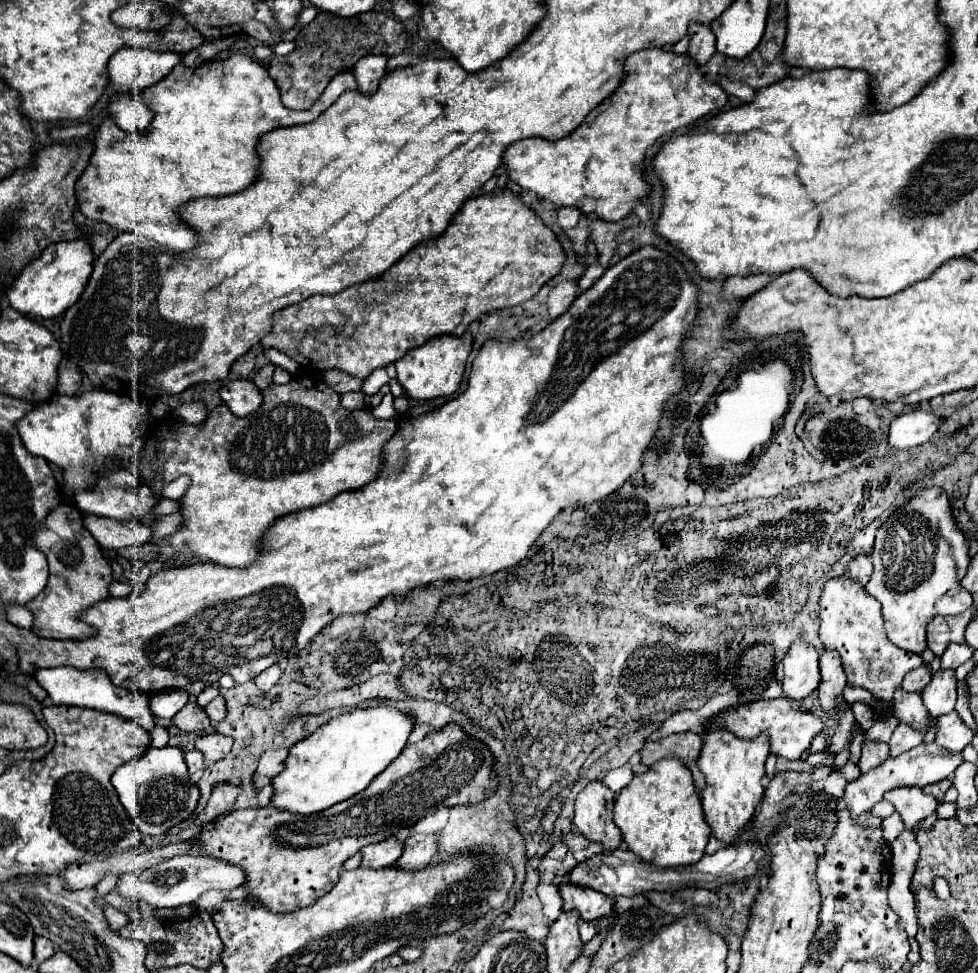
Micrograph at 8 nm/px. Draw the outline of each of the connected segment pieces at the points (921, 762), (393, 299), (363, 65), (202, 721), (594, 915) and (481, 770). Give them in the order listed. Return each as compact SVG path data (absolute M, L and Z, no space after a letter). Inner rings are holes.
M922 742L920 746L900 754L896 758L888 758L876 770L870 770L868 774L862 774L858 780L848 782L846 788L844 788L842 800L846 802L846 810L850 812L850 818L856 820L860 814L868 812L876 802L880 802L886 792L890 792L894 788L904 788L904 786L924 788L928 784L940 782L944 778L950 778L954 774L954 770L960 766L960 762L962 762L960 754L952 754L952 752L944 750L942 746L936 746L934 742L930 742L930 744Z
M496 190L492 194L468 198L458 214L450 220L450 226L444 234L412 248L376 280L350 286L338 294L318 294L302 300L300 304L274 312L272 330L260 342L262 346L278 348L302 366L308 364L308 368L316 370L336 368L364 380L372 374L372 370L394 364L396 360L404 358L408 350L422 346L434 336L462 336L482 314L522 304L524 300L532 298L548 280L552 280L562 270L564 262L566 252L560 240L552 228L548 228L536 216L536 212L522 202L520 194L514 194L512 190ZM326 312L340 314L346 324L328 324Z
M364 56L352 68L352 74L358 82L358 90L364 96L372 96L378 90L378 84L386 74L386 60L388 58L384 56Z
M188 702L172 718L172 724L176 724L180 730L186 730L186 732L204 732L204 730L210 730L210 726L212 726L210 718L206 716L206 712L202 708L198 708L196 702Z
M560 886L564 900L564 910L578 910L580 918L586 922L596 922L600 918L612 916L614 898L600 894L596 890L580 890L580 886Z
M448 724L442 730L428 734L422 742L404 748L400 758L396 758L396 762L392 762L392 766L388 766L388 770L384 770L384 774L380 774L380 778L376 778L376 782L372 782L372 786L368 786L364 794L356 794L356 798L348 798L348 802L340 802L312 816L284 814L280 810L272 810L272 806L234 810L222 818L216 818L210 830L198 834L190 842L194 844L194 850L198 850L202 856L214 856L222 862L242 868L244 870L242 888L270 912L276 914L294 912L298 908L310 906L324 892L330 892L340 878L342 864L350 856L360 852L360 848L374 842L382 842L394 836L398 830L412 826L414 822L428 816L428 810L432 814L434 810L444 806L450 808L458 804L484 800L496 788L496 780L490 776L492 764L494 760L484 744L472 740L468 734L462 732L460 726Z

